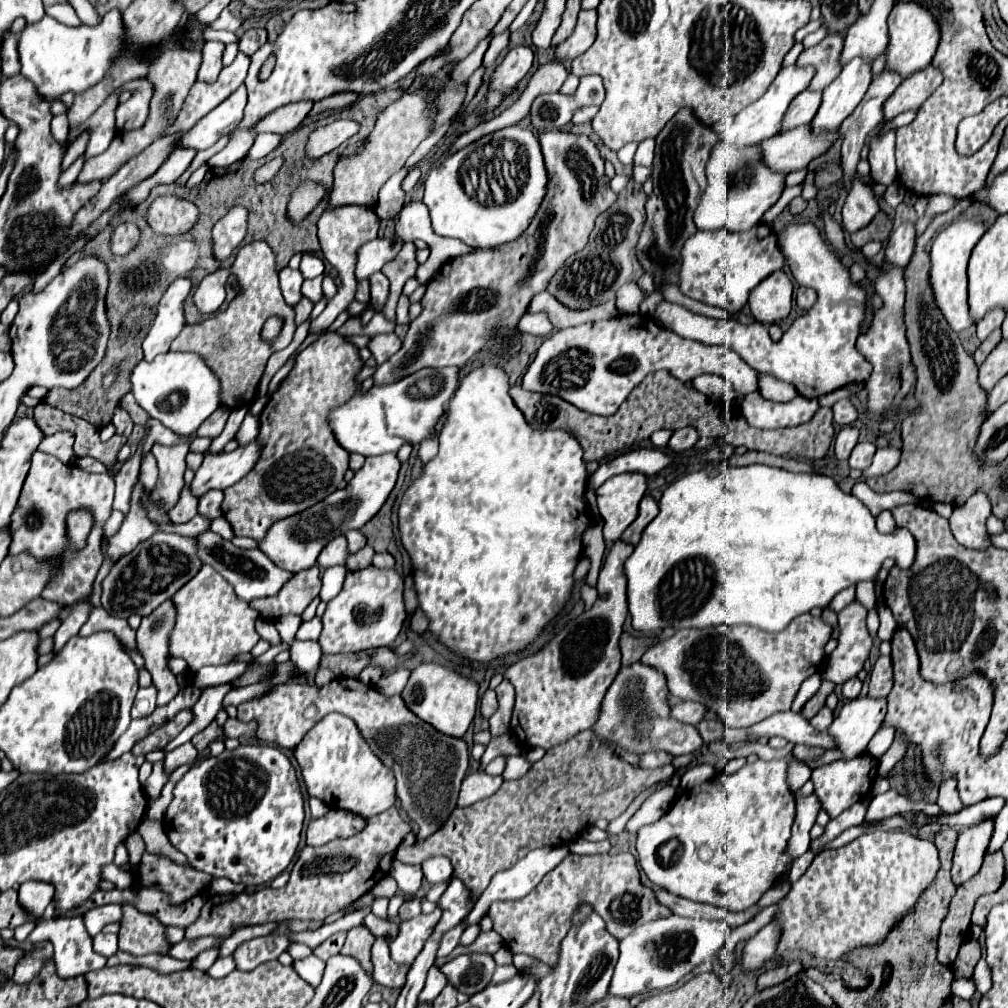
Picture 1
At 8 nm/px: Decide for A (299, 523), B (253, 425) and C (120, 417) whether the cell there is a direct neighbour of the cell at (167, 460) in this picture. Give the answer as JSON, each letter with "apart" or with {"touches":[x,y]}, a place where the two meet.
{"A":"apart","B":"apart","C":"apart"}

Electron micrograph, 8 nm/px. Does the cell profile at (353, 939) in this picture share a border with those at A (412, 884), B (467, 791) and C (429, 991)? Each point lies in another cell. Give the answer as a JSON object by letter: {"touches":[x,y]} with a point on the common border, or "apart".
{"A":"apart","B":"apart","C":"apart"}

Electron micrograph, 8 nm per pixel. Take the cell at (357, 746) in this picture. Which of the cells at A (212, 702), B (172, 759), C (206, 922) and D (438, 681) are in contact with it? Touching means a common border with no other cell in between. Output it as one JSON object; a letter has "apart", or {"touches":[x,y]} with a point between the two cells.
{"A":"apart","B":"apart","C":{"touches":[380,812]},"D":"apart"}

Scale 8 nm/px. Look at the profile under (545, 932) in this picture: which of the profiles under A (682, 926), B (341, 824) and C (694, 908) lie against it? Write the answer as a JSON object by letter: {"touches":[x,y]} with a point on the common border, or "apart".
{"A":{"touches":[643,923]},"B":"apart","C":{"touches":[663,904]}}

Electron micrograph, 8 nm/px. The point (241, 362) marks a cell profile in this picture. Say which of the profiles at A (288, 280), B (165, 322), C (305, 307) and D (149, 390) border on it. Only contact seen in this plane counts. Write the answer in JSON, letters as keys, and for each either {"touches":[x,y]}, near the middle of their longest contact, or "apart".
{"A":{"touches":[281,293]},"B":{"touches":[175,337]},"C":{"touches":[294,317]},"D":{"touches":[207,366]}}

